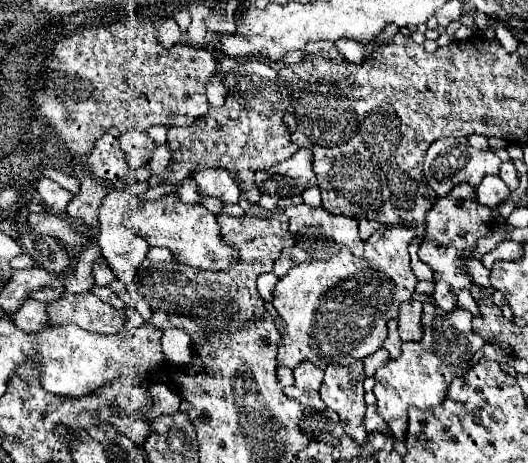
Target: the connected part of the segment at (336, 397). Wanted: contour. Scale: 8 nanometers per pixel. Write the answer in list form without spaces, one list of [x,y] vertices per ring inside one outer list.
[[[361,360],[349,366],[329,366],[319,390],[319,396],[323,398],[327,408],[335,410],[341,418],[341,424],[351,424],[351,428],[363,424],[363,416],[357,414],[365,414],[367,410],[367,404],[363,400],[365,372],[361,366]]]

